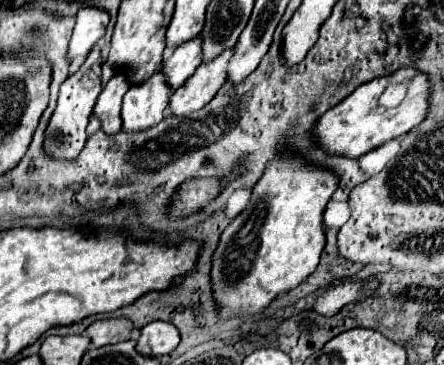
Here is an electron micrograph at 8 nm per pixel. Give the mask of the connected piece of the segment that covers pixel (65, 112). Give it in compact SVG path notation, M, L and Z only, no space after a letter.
M95 45L91 49L91 53L87 55L85 63L79 67L79 71L69 75L59 89L57 107L49 119L49 125L45 129L45 141L43 141L43 149L49 157L77 159L77 155L85 147L85 141L87 141L85 129L87 129L89 115L93 111L93 105L95 105L99 93L101 93L101 55L99 55L99 45Z

